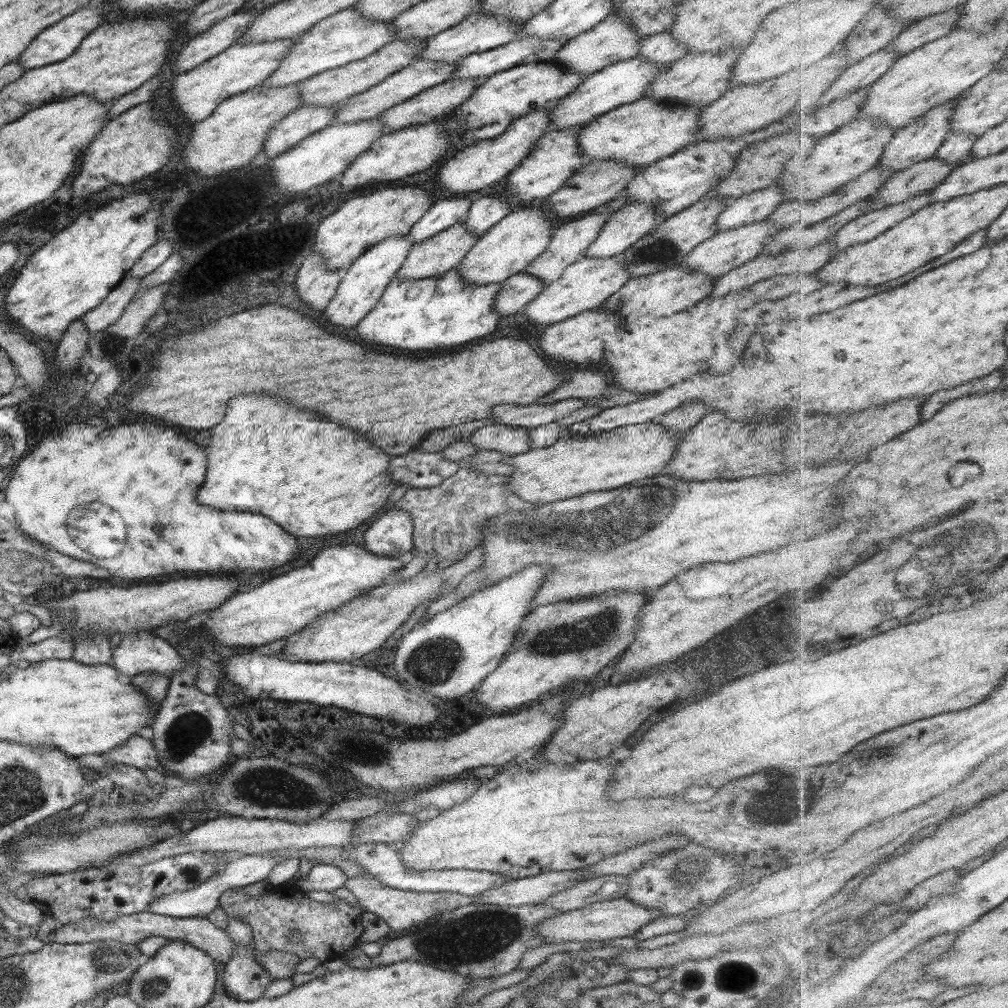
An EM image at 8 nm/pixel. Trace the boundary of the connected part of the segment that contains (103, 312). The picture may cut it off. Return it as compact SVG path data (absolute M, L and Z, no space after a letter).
M124 276L117 286L110 289L99 306L82 314L79 319L83 321L90 335L115 324L115 321L123 314L124 308L140 289L141 279Z

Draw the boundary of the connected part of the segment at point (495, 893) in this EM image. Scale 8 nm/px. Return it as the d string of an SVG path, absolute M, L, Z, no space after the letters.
M564 870L542 872L537 876L526 876L518 879L508 879L501 886L488 888L479 894L472 903L487 903L500 905L539 904L546 898L561 892L578 882L591 877L584 877L582 870Z

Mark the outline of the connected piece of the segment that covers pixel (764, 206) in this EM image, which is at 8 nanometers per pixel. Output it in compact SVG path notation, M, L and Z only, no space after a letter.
M776 185L730 200L717 217L716 232L764 221L782 202L783 193Z

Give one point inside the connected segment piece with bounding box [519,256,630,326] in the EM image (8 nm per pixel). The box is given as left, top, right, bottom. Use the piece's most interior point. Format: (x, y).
(585, 284)

